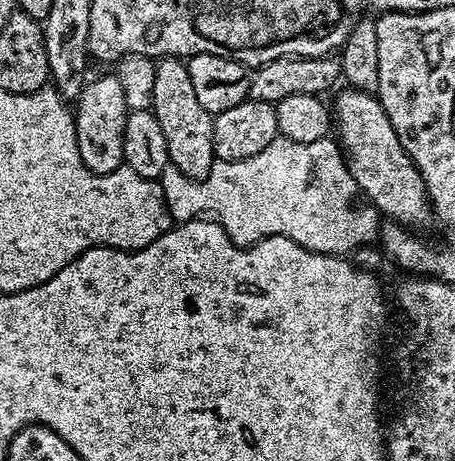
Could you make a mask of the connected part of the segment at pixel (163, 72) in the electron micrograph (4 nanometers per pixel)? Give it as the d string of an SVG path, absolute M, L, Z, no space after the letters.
M166 57L156 61L154 91L152 92L152 114L166 135L166 151L171 168L182 171L192 181L201 181L210 175L212 164L218 160L214 151L213 114L198 103L198 95L190 84L190 71L179 57Z

